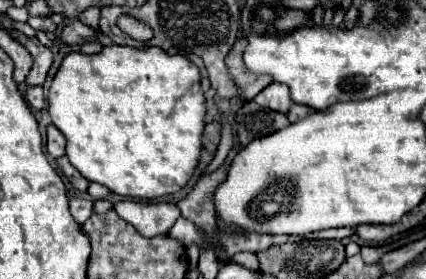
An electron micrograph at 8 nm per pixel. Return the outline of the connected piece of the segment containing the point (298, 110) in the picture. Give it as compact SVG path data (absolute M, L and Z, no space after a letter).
M292 104L290 110L288 110L288 120L290 120L290 122L298 122L300 118L304 118L304 116L308 116L308 114L312 114L312 112L314 112L314 110L312 110L310 106Z

